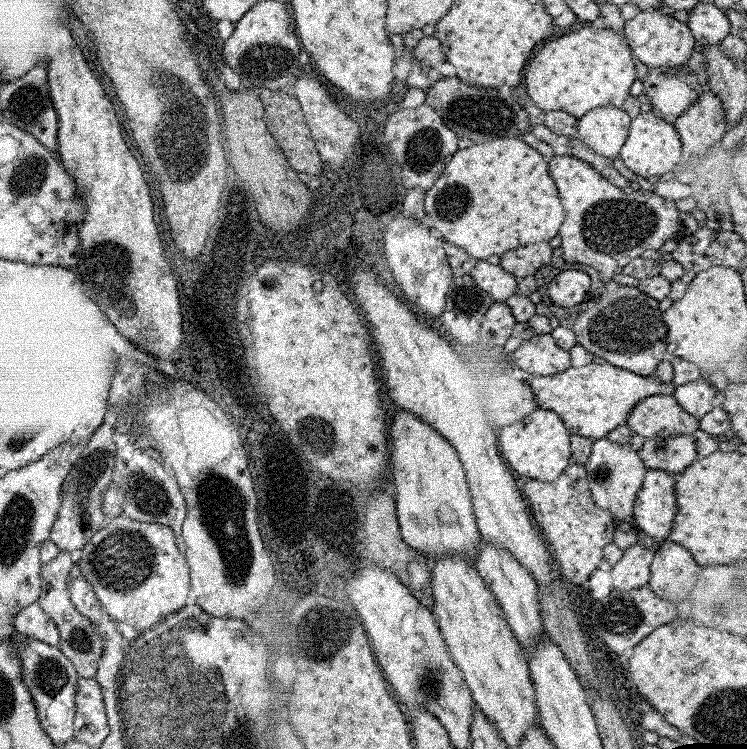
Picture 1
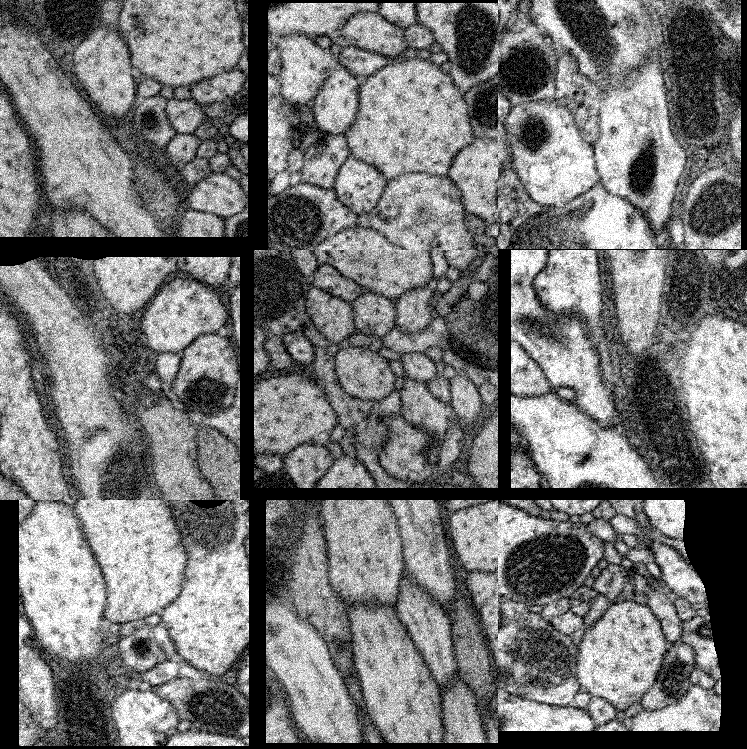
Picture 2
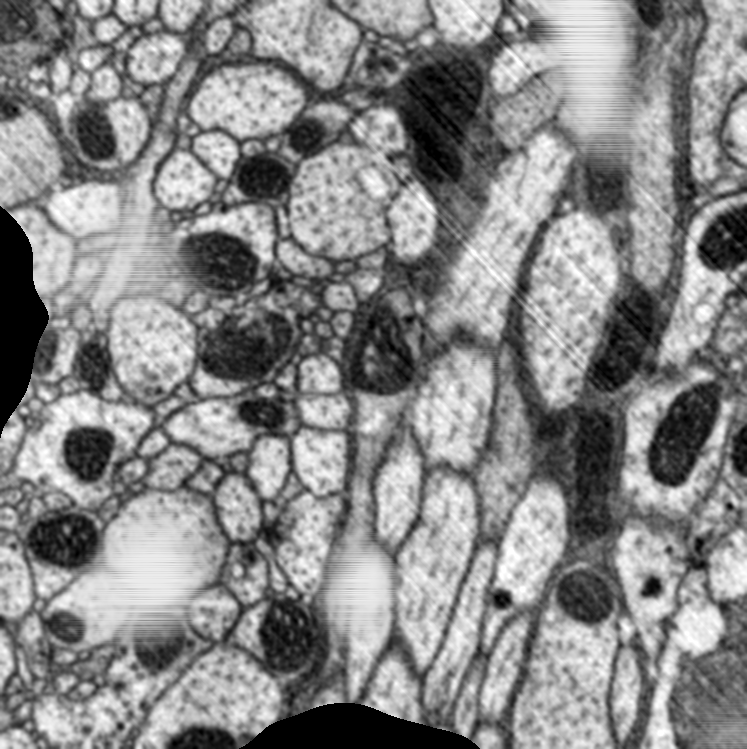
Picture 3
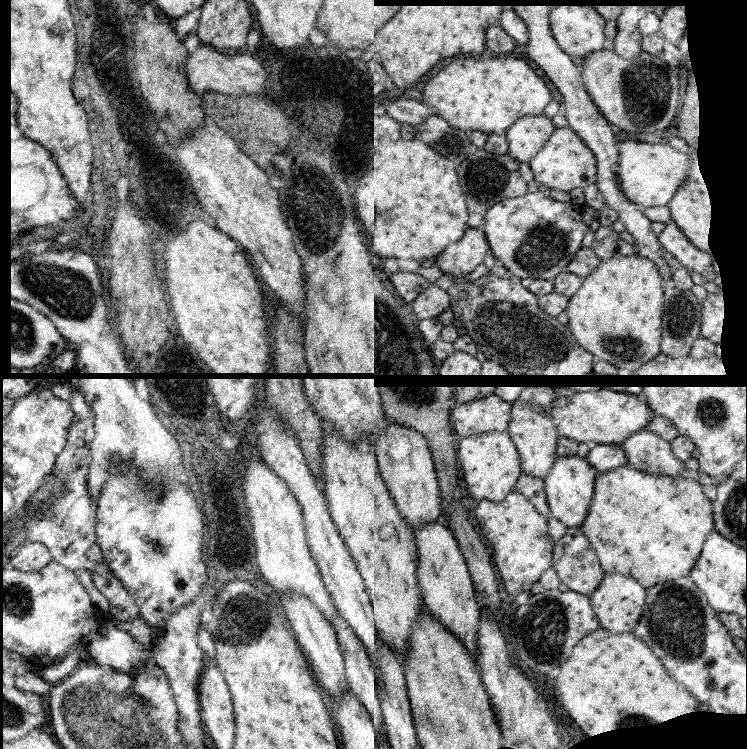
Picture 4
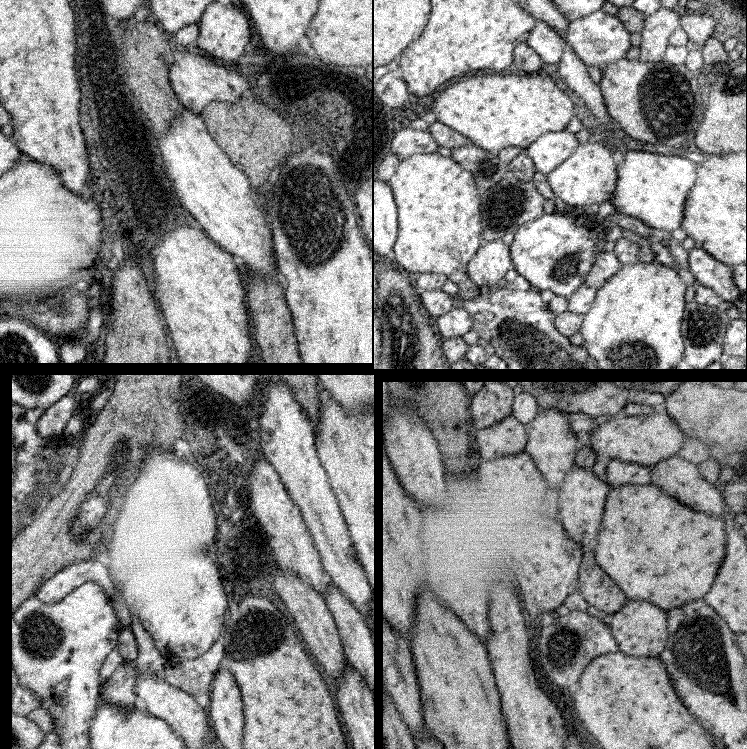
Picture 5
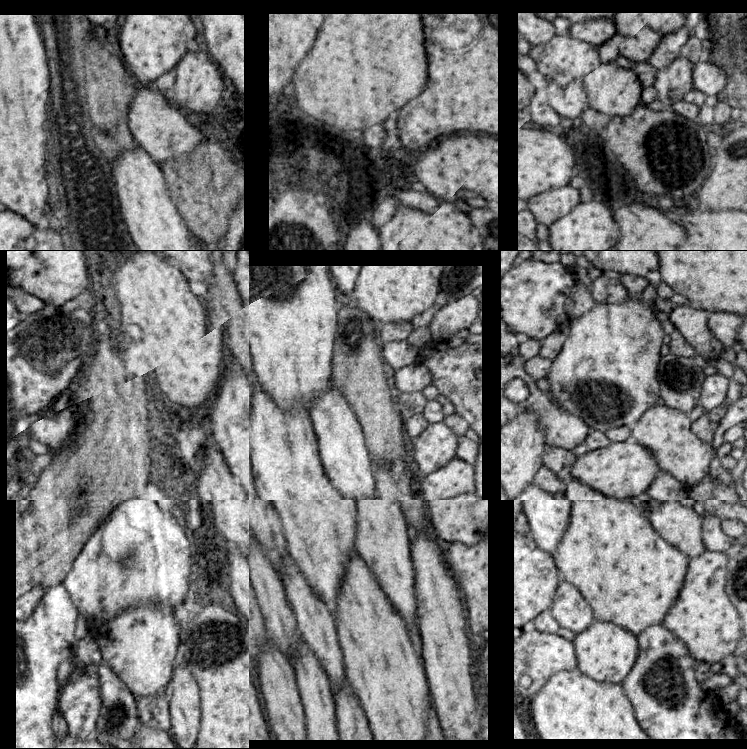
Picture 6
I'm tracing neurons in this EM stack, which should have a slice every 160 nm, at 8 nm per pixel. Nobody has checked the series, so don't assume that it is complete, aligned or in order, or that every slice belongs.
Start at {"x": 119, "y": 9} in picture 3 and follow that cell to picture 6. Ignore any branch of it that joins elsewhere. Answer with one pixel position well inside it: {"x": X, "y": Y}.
{"x": 638, "y": 42}

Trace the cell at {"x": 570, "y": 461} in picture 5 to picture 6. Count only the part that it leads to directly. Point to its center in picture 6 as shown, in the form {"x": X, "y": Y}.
{"x": 519, "y": 451}

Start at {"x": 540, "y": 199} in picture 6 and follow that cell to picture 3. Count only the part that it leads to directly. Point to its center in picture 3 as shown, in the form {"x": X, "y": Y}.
{"x": 220, "y": 154}

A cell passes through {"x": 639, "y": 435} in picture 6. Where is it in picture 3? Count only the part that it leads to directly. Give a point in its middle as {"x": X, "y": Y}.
{"x": 83, "y": 439}

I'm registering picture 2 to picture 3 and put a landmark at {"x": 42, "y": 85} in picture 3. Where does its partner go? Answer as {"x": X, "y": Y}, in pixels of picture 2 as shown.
{"x": 476, "y": 383}

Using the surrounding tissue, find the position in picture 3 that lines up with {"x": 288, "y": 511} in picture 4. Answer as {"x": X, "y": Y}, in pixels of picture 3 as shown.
{"x": 532, "y": 483}

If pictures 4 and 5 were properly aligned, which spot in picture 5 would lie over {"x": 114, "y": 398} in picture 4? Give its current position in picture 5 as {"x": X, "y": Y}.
{"x": 136, "y": 425}

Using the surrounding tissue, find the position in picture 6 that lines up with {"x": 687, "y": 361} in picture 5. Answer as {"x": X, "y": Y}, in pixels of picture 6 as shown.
{"x": 665, "y": 412}

